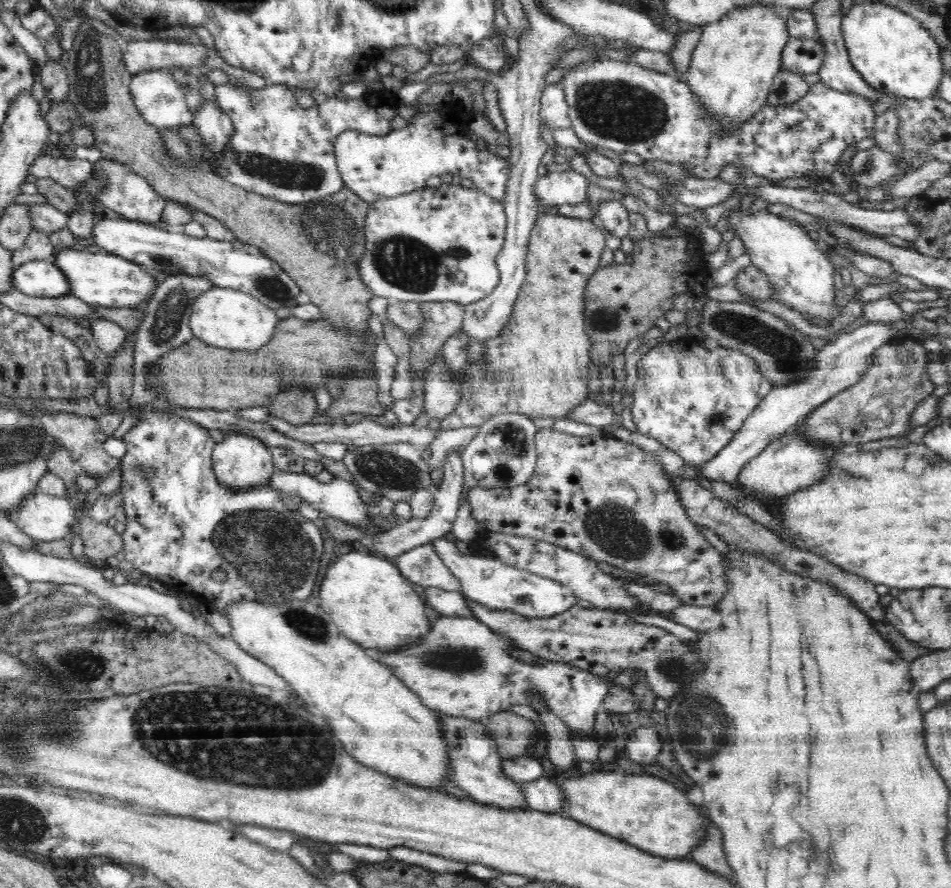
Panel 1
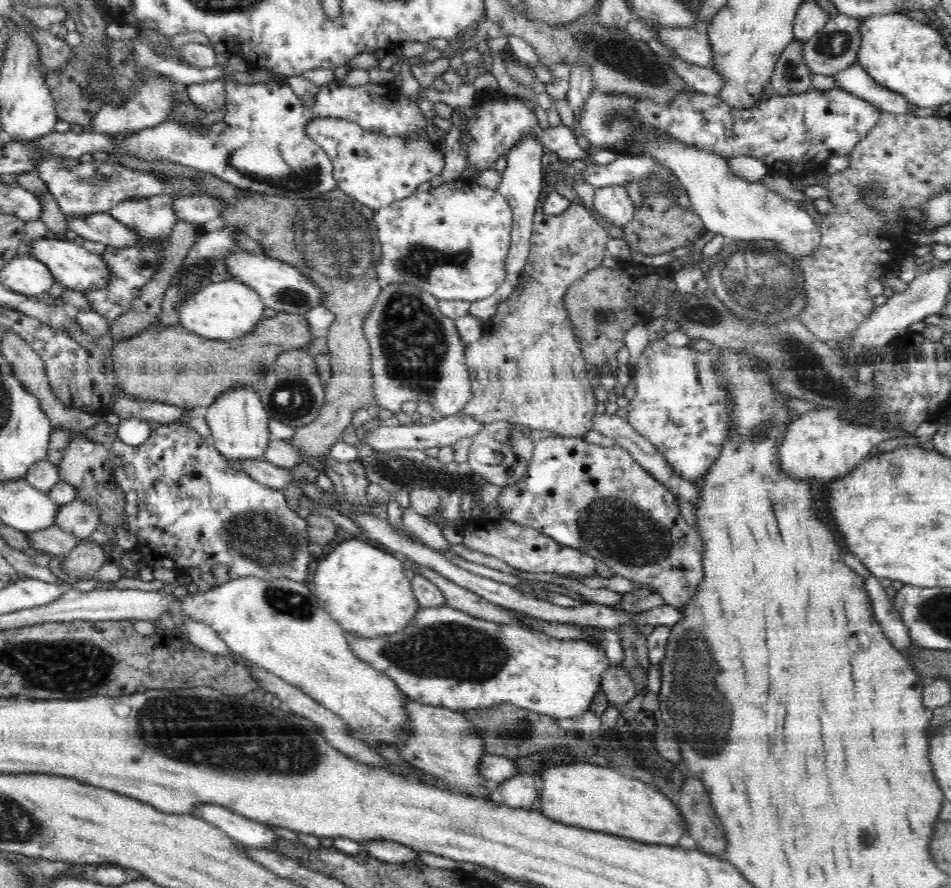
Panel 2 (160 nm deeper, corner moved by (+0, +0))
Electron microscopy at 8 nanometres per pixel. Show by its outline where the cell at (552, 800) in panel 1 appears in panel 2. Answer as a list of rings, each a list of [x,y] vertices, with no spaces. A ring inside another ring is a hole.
[[[526,773],[520,774],[497,784],[497,800],[501,804],[519,809],[524,809],[530,804],[535,806],[542,786],[544,783],[540,778],[530,777]]]

